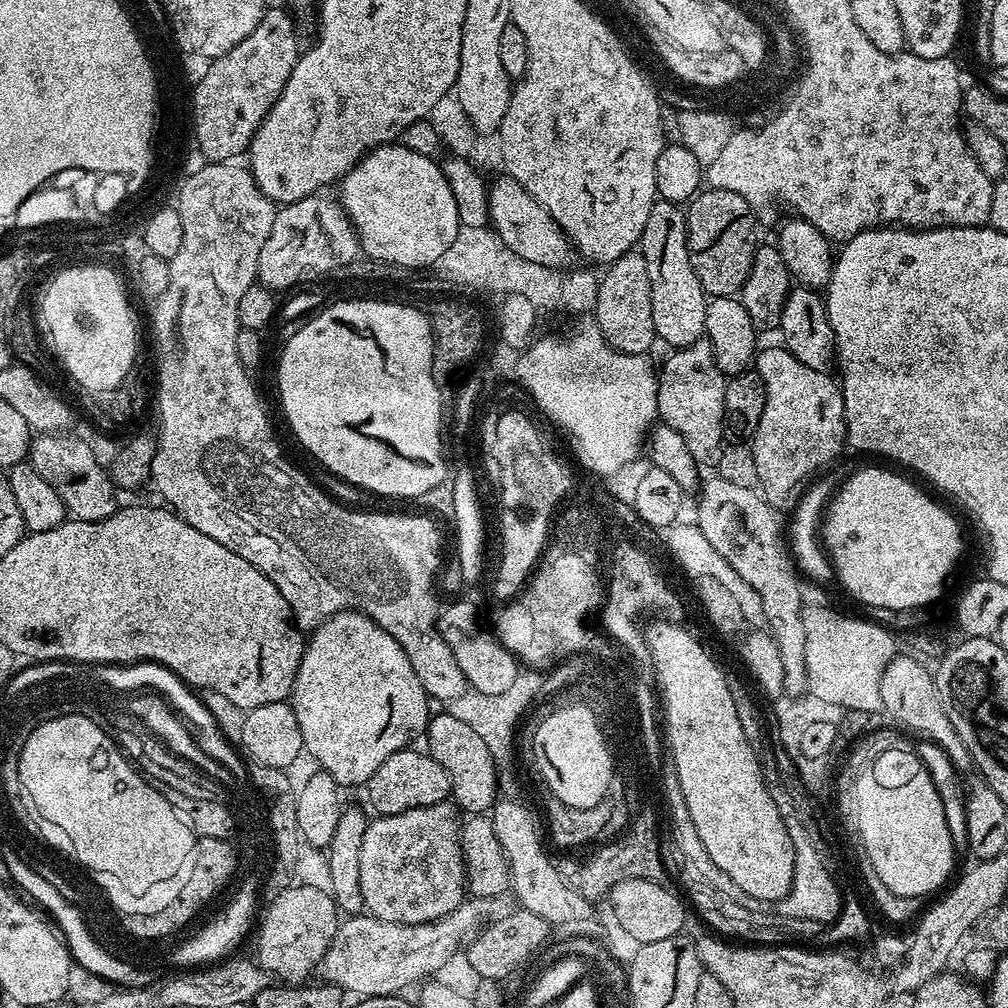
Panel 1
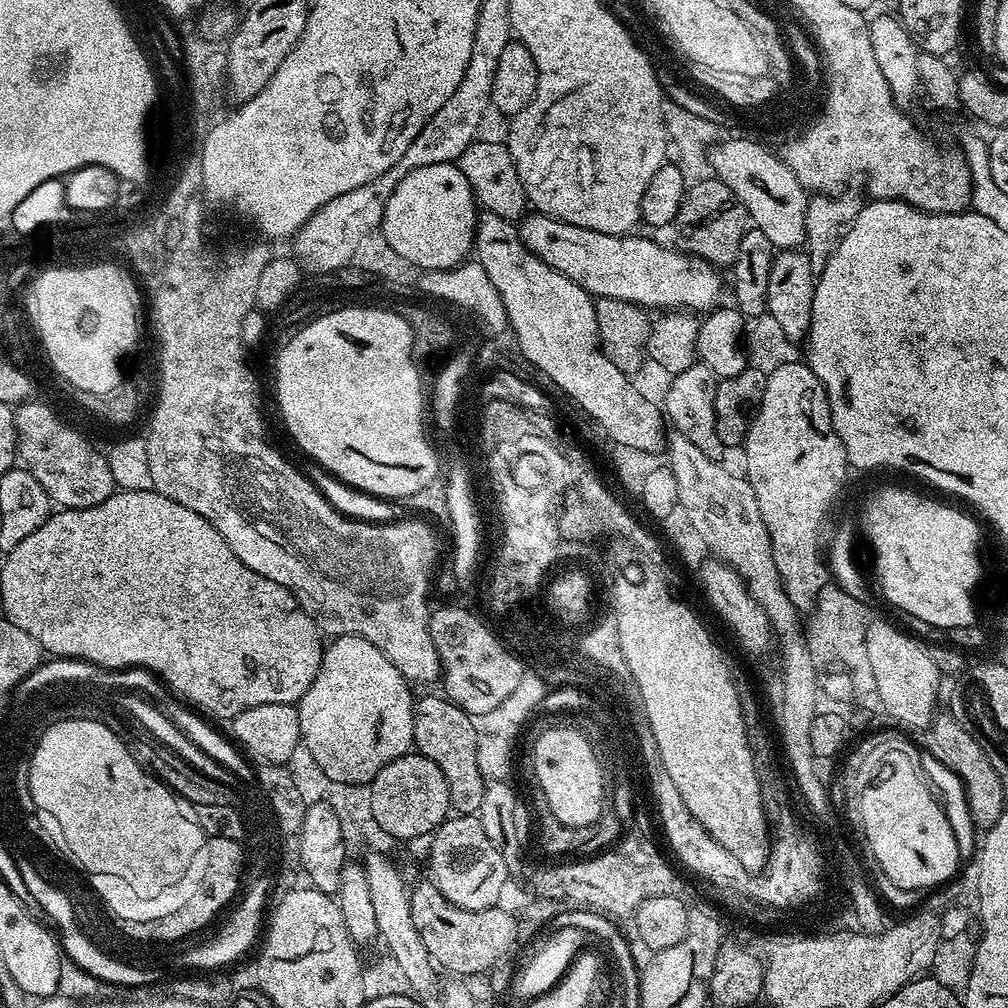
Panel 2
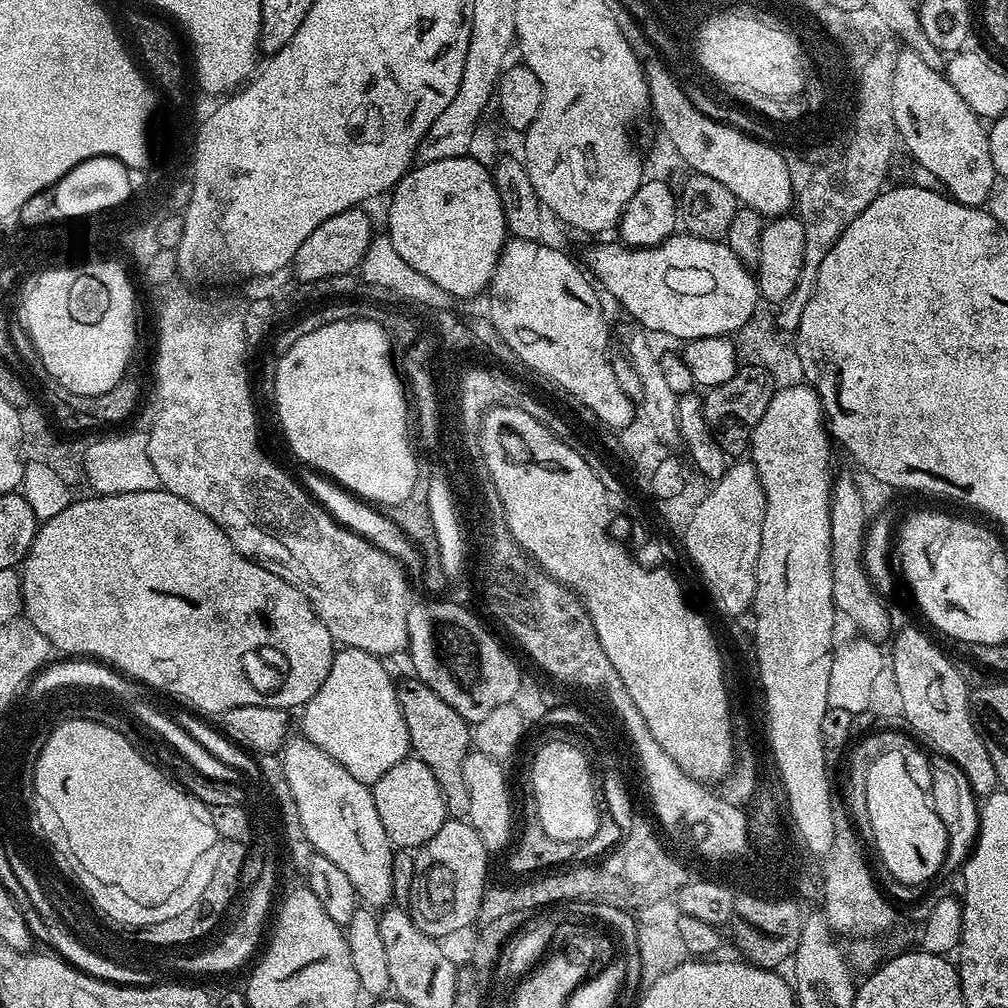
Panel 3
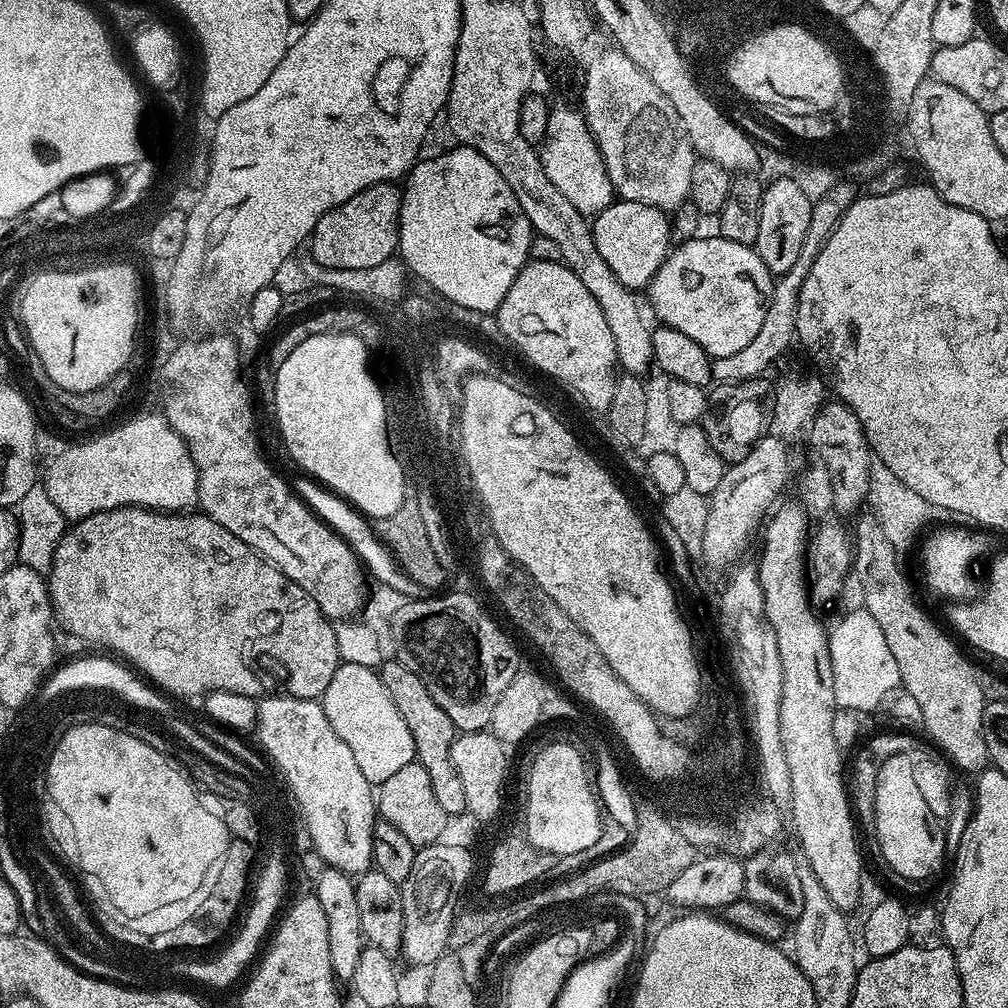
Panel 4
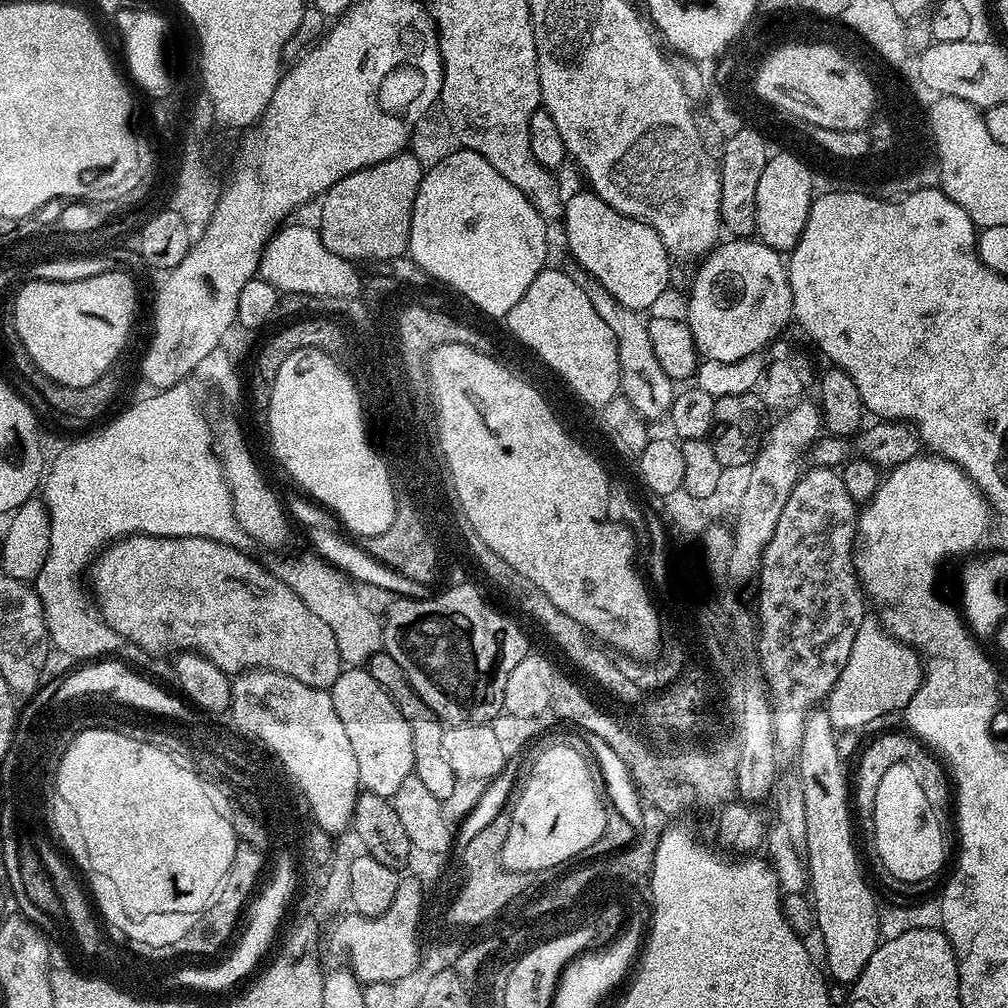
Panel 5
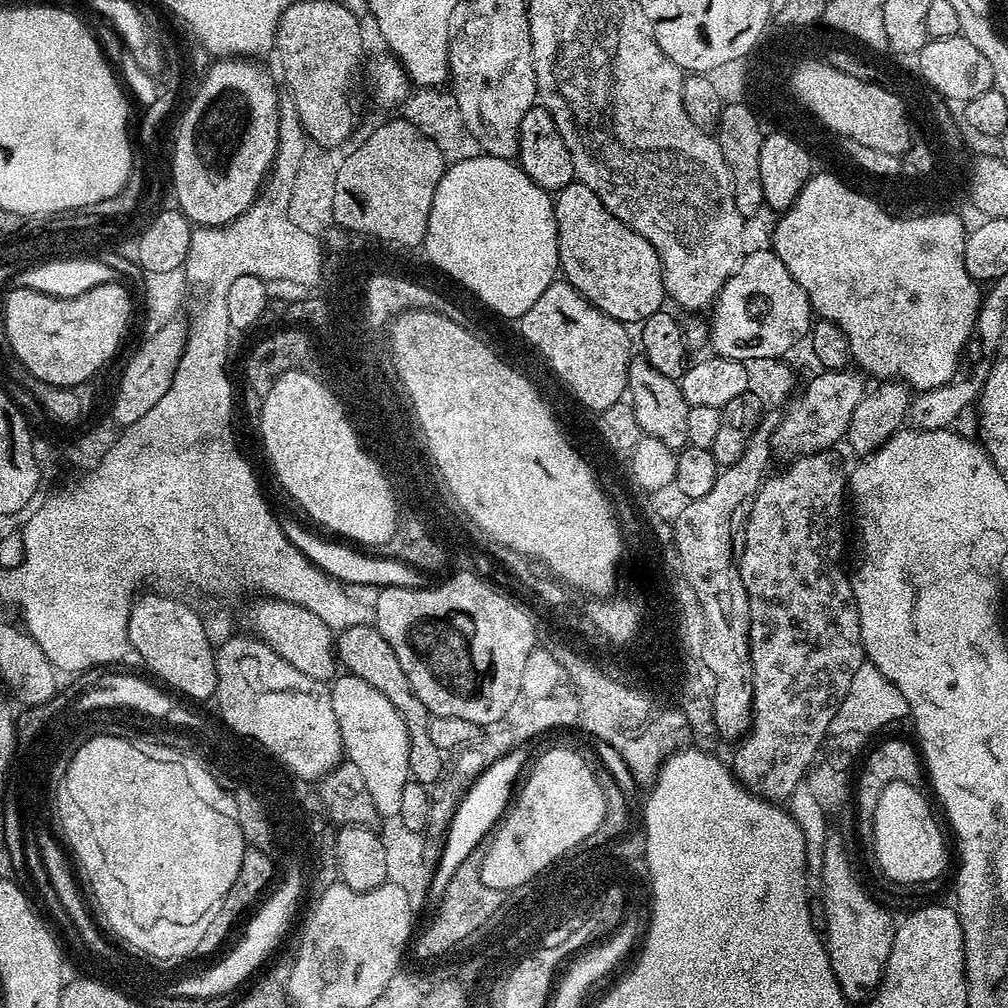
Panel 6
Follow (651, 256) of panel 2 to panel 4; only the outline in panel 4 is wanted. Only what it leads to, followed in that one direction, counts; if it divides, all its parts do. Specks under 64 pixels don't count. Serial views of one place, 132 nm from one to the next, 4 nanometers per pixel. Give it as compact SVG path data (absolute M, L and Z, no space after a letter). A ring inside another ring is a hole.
M704 234L699 239L677 243L669 251L668 257L649 282L646 295L660 319L657 321L663 327L682 330L682 334L694 338L694 342L698 342L708 356L720 359L737 354L738 350L745 349L757 337L766 319L767 307L770 306L773 283L773 274L766 262L762 262L755 247L730 242L719 234Z

